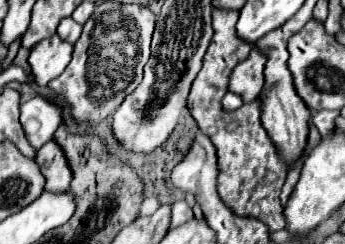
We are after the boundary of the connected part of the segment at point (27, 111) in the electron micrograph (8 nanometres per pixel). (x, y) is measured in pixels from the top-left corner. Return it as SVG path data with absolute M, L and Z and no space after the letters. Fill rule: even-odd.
M41 96L21 104L21 124L29 144L39 150L47 144L61 124L61 110Z

